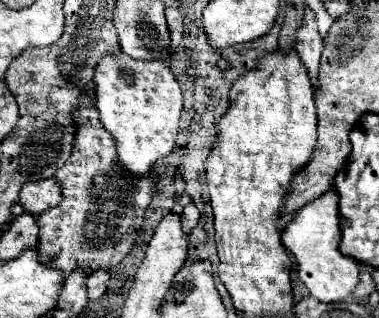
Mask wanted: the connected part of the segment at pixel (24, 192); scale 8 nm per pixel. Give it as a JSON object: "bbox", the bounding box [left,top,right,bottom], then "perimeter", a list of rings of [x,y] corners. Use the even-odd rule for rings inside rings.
{"bbox":[20,178,62,214],"perimeter":[[[52,178],[28,182],[20,190],[20,206],[32,214],[40,214],[52,206],[58,206],[60,202],[62,202],[62,188]]]}

